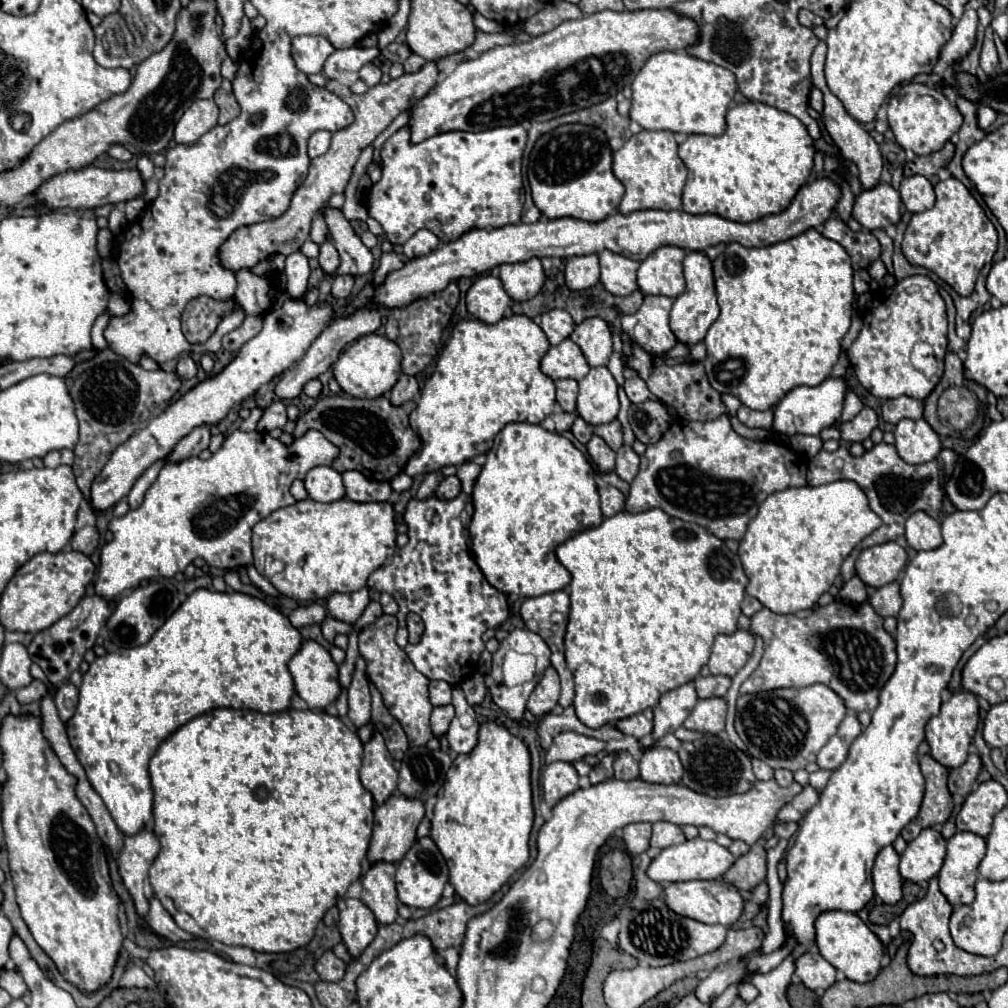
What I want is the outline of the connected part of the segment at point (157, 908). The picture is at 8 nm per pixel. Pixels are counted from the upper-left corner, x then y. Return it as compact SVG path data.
M156 896L150 898L150 910L146 914L146 922L150 924L150 928L156 934L160 934L160 936L164 936L164 938L168 938L172 942L180 942L180 940L190 940L192 938L188 932L184 932L182 928L178 928L174 924L172 916L162 908L162 904L160 904L160 900Z

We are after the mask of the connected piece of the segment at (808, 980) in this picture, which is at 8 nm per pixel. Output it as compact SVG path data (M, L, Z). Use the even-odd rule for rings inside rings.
M806 952L796 958L796 972L802 984L810 990L826 990L836 982L836 968L826 962L818 952Z

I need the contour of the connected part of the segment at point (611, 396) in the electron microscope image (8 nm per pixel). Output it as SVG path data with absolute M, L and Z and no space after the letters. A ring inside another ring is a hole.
M606 366L590 368L590 372L578 382L576 412L588 424L598 426L612 422L618 414L618 384Z

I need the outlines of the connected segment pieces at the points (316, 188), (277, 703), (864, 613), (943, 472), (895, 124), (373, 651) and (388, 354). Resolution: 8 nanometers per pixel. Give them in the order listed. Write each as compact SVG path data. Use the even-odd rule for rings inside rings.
M428 62L420 72L416 74L404 74L396 80L390 80L388 84L378 84L370 88L366 94L354 94L350 88L342 86L338 80L328 80L326 88L340 96L354 112L354 122L348 128L342 128L332 134L330 150L310 162L308 178L300 184L300 188L294 192L290 208L278 216L272 222L260 222L246 228L238 228L220 248L220 260L226 268L232 272L238 272L242 268L252 268L258 260L264 260L272 252L280 252L284 256L298 252L300 246L308 240L310 234L310 222L314 214L328 202L328 198L336 192L344 192L346 184L350 182L352 168L360 156L360 152L374 142L374 138L406 108L410 108L414 102L418 102L422 96L428 94L430 88L436 86L438 70L434 62Z
M200 588L182 602L148 644L108 652L90 664L90 670L82 676L76 714L66 722L66 728L90 784L102 796L124 834L140 832L152 818L154 790L148 762L166 736L214 708L246 708L264 714L290 708L294 680L288 672L288 660L298 652L300 642L300 632L274 606L240 592L228 594Z
M832 602L832 604L820 606L808 618L798 618L794 614L782 616L782 614L770 612L768 608L762 608L752 616L750 632L764 640L764 656L760 660L760 666L754 670L754 674L740 686L740 694L764 692L774 688L804 688L812 684L830 686L834 680L838 680L840 698L844 700L846 708L854 712L862 712L862 710L872 712L878 706L880 688L892 676L896 666L894 638L882 628L882 616L878 616L868 602L854 604L854 606L846 602Z
M884 442L876 444L872 450L864 452L864 456L860 456L860 458L854 458L848 452L848 448L840 446L836 452L820 450L810 460L810 464L808 464L808 484L810 486L828 484L828 482L834 482L834 480L852 480L868 496L870 510L882 518L882 526L876 528L870 536L866 536L850 552L850 556L842 562L840 576L844 578L844 582L854 576L854 562L856 562L856 556L860 554L860 550L870 548L874 544L884 544L884 542L890 542L890 540L896 540L898 536L902 536L904 534L904 522L914 512L922 510L928 516L938 518L938 512L942 508L942 500L944 500L942 484L944 484L946 476L950 476L952 468L954 468L954 460L956 460L954 450L942 450L934 460L930 460L926 464L920 464L920 466L910 466L898 456L898 452L892 444L884 444Z
M904 84L896 94L888 100L888 126L896 136L896 142L904 150L912 150L914 154L932 154L940 150L954 132L958 132L962 124L962 114L958 108L954 108L942 92L936 88L930 88L926 84Z
M380 616L374 624L368 624L360 630L360 654L366 660L366 670L372 680L372 684L378 688L382 694L382 700L390 714L402 724L408 740L412 746L424 746L434 734L430 730L430 714L432 714L432 704L428 700L428 678L422 676L406 652L396 646L394 636L396 636L396 616Z
M368 334L352 342L350 348L346 348L340 358L332 366L334 378L340 384L340 388L354 398L378 398L392 390L392 386L398 382L400 376L400 348L380 334Z

